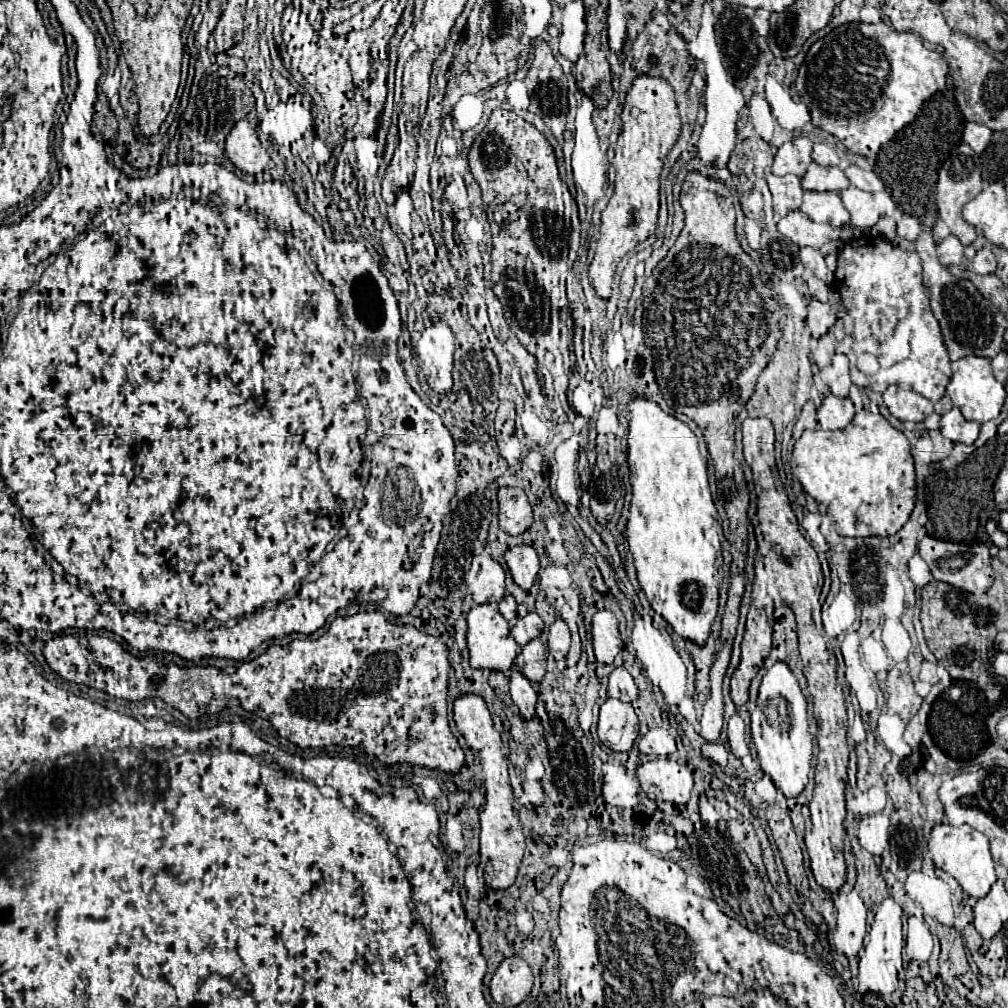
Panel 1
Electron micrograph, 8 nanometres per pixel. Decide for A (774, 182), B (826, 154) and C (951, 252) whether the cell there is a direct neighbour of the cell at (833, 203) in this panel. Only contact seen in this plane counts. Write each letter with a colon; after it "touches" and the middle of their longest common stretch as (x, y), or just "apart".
A: touches (802, 199)
B: apart
C: apart

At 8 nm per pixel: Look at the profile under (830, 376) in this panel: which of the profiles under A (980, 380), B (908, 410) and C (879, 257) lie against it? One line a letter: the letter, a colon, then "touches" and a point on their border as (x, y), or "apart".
A: apart
B: apart
C: touches (850, 374)

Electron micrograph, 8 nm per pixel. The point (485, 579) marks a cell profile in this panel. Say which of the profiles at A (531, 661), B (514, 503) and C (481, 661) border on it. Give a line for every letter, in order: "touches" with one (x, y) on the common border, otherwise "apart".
A: apart
B: apart
C: touches (485, 603)

